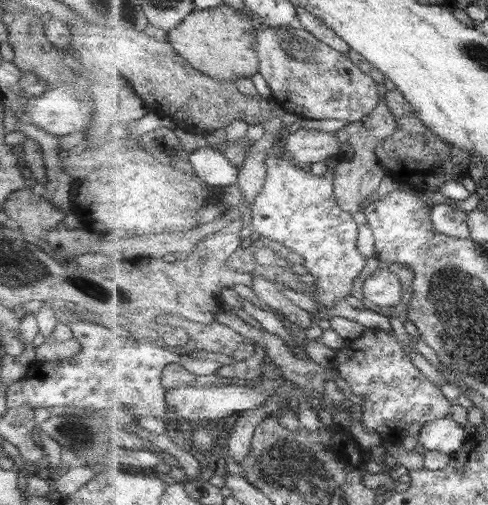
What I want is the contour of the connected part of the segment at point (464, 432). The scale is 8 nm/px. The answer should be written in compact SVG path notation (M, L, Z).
M448 416L424 425L421 436L417 439L427 451L452 455L466 445L470 436L471 430L468 426L462 427Z

